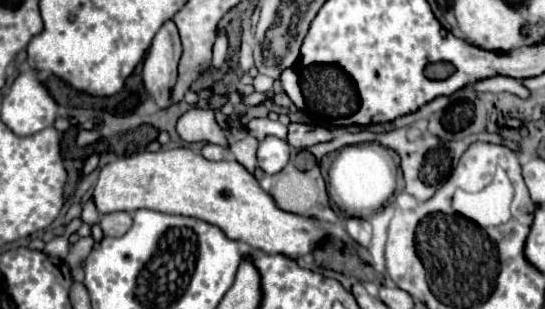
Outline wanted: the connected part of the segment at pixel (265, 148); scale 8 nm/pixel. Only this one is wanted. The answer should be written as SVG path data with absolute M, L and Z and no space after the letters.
M265 137L261 143L259 143L259 151L257 151L257 161L259 161L259 167L273 175L273 173L279 173L287 161L289 161L289 143L285 139L279 139L279 137Z

